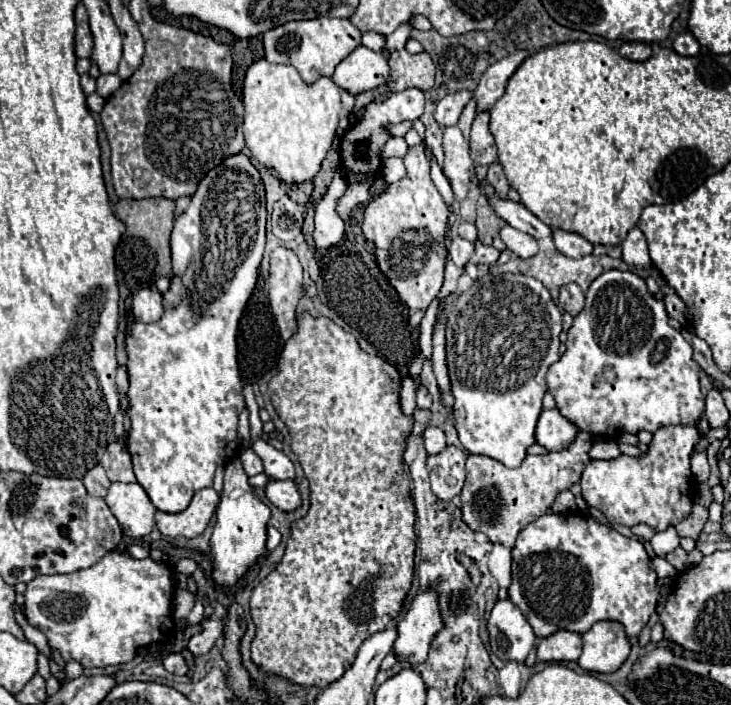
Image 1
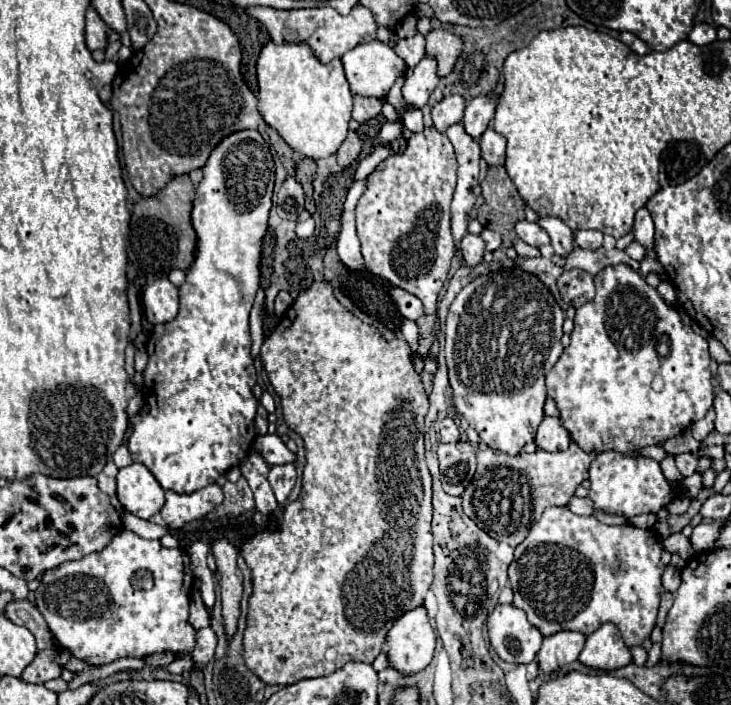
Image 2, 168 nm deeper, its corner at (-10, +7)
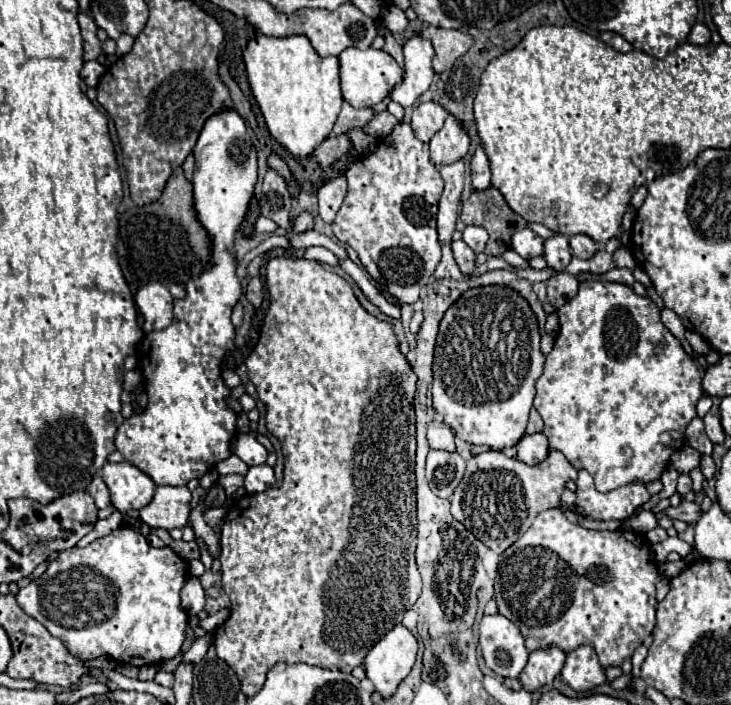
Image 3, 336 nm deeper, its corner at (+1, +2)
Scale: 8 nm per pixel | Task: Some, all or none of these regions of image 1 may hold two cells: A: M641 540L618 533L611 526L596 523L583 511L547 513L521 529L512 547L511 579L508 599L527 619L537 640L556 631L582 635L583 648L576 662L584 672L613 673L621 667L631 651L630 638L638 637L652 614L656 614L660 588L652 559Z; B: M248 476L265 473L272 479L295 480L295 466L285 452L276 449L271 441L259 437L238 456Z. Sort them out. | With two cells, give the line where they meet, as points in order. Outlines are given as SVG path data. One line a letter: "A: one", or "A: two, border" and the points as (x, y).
A: two, border (582, 636), (598, 620), (616, 620), (629, 638)
B: two, border (251, 445), (252, 450), (261, 461), (263, 472)

